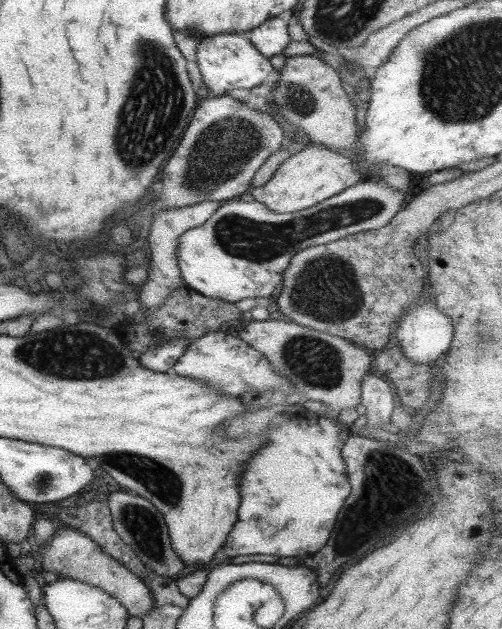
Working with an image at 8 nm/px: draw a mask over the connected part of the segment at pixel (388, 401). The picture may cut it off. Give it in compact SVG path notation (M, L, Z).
M372 372L361 377L359 389L360 403L365 407L366 425L379 429L389 423L389 415L397 403L391 384Z

